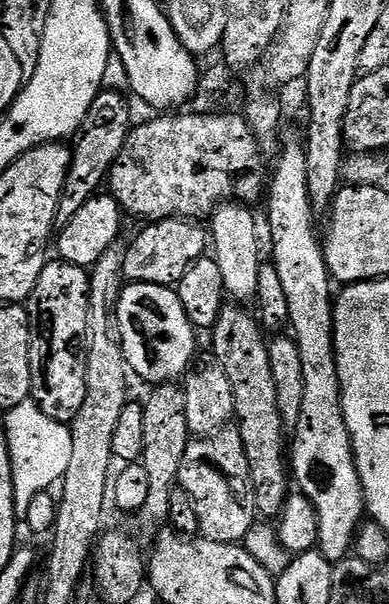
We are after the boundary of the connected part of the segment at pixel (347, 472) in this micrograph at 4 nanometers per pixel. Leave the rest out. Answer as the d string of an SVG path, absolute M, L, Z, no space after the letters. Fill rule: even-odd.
M284 132L281 137L281 149L283 145L283 154L279 157L279 162L275 165L275 173L270 174L269 188L265 193L265 202L267 201L267 225L265 221L265 229L271 232L271 257L269 257L270 264L277 267L277 275L281 279L281 287L285 291L285 300L289 303L289 319L287 320L289 326L290 336L295 338L297 349L301 351L301 376L305 378L305 391L301 394L301 416L297 418L297 423L293 426L293 433L289 441L289 469L293 474L293 481L297 484L298 492L303 493L311 500L315 508L315 516L319 518L319 543L317 546L318 552L323 554L326 561L338 563L352 552L355 538L365 520L365 510L367 504L363 498L363 488L361 487L361 479L357 475L357 463L353 455L353 443L349 435L349 427L345 423L345 415L343 414L343 396L341 395L341 379L337 375L337 359L335 358L335 342L337 340L337 318L335 315L335 305L333 302L333 292L331 293L331 285L333 286L333 278L331 272L327 270L325 263L325 255L323 254L323 242L320 234L315 234L315 220L317 214L315 209L309 203L309 189L307 172L305 168L305 155L307 154L307 147L302 136L299 137L295 133Z

